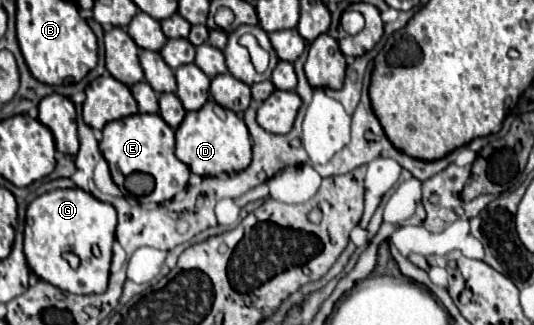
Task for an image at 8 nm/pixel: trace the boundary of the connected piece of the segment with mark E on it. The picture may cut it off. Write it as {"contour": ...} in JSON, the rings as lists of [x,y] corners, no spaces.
{"contour":[[[136,113],[108,123],[102,133],[104,137],[100,141],[100,151],[108,161],[112,179],[118,187],[122,187],[124,179],[134,171],[150,173],[154,177],[154,191],[146,197],[140,197],[140,203],[162,203],[186,189],[190,179],[190,167],[174,155],[174,131],[172,127],[168,127],[168,123],[164,123],[164,119],[160,119],[160,115]]]}

